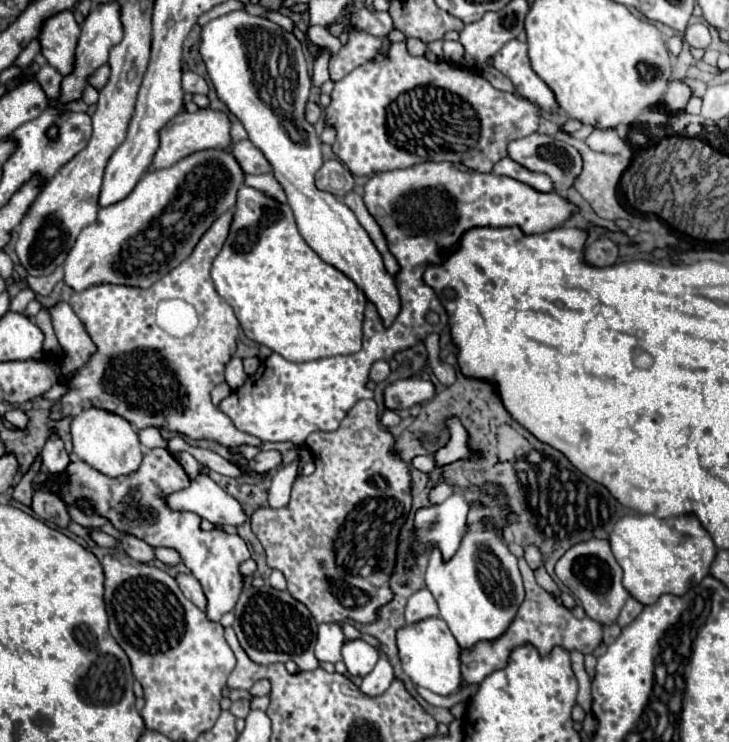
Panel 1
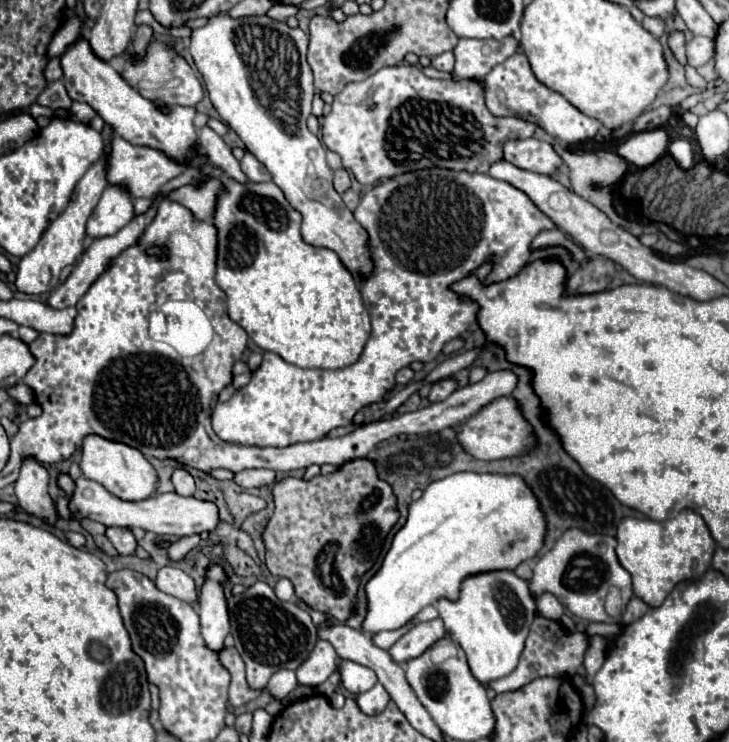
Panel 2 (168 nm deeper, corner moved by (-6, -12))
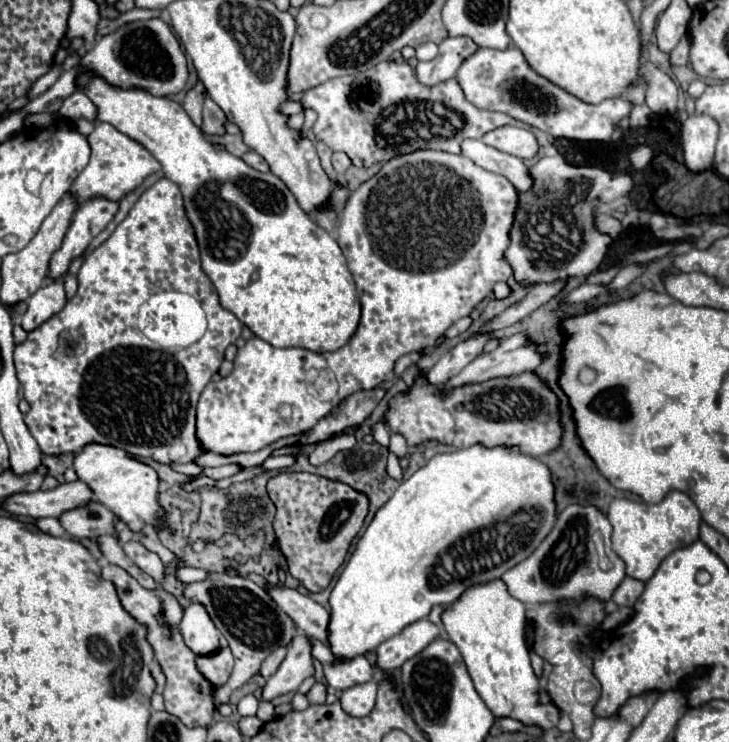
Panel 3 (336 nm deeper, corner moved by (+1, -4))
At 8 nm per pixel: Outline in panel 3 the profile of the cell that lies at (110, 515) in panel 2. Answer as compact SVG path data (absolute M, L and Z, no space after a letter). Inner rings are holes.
M81 480L59 484L53 490L37 490L27 494L13 494L1 502L1 508L15 516L31 516L31 518L57 518L61 512L69 508L77 508L93 500L93 492Z

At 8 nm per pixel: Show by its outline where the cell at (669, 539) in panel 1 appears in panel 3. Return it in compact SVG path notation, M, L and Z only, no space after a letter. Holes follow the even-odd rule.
M679 490L669 492L659 504L645 504L629 498L615 498L609 506L607 518L613 526L613 550L625 562L627 574L635 580L649 580L657 570L657 564L677 550L683 542L685 546L699 538L701 514L693 500Z

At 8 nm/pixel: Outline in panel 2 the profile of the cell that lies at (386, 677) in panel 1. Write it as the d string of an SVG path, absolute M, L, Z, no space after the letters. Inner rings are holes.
M378 682L378 684L374 684L370 690L358 694L356 702L358 702L358 706L360 706L360 710L362 710L364 714L370 714L370 716L372 716L372 714L380 714L380 712L386 708L386 704L390 702L390 694L388 694L386 688Z

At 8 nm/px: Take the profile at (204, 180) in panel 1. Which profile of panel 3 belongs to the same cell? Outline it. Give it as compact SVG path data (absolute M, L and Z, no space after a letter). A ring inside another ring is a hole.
M55 280L55 282L49 282L49 284L41 286L27 300L27 312L23 314L21 328L25 332L35 330L39 324L43 324L45 320L49 320L57 312L61 312L61 308L65 306L65 302L67 302L67 298L65 298L65 292L63 292L63 282Z

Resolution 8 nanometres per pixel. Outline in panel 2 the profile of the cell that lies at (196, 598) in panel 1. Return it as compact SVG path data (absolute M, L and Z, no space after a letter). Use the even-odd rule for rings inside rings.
M164 566L156 576L156 586L162 592L172 594L172 596L188 602L190 606L198 608L198 592L196 592L194 580L186 572L182 572L180 568Z

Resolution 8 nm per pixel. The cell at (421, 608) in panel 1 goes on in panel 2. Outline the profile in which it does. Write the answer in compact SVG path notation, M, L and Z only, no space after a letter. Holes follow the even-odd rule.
M440 618L430 620L430 622L420 622L416 624L410 632L406 632L392 648L390 648L390 656L396 662L406 662L412 660L416 656L420 656L428 646L432 646L436 640L444 638L446 630L444 630L444 622Z

